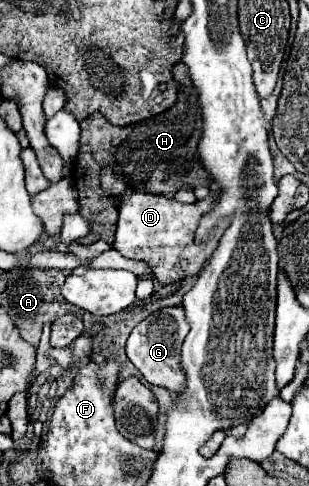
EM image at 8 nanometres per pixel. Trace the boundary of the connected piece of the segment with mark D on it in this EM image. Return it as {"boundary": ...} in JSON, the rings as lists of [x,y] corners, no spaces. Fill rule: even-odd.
{"boundary":[[[111,169],[101,171],[101,185],[107,195],[117,195],[119,199],[119,221],[117,221],[117,239],[113,247],[127,259],[139,259],[153,267],[153,275],[161,285],[171,285],[187,277],[195,277],[203,263],[215,249],[215,239],[209,239],[201,245],[195,243],[195,229],[201,215],[211,207],[211,201],[201,199],[193,205],[179,203],[153,193],[133,191],[125,187],[123,181],[115,179]],[[103,177],[109,177],[103,181]]]}

